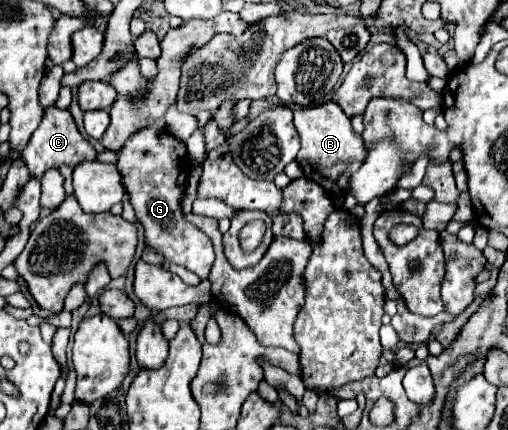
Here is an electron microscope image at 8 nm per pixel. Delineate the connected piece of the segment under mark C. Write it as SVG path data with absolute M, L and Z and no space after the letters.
M50 106L46 112L44 112L44 118L40 122L40 126L34 130L30 142L26 144L26 148L22 150L22 160L24 164L28 166L30 174L34 178L42 178L46 174L46 170L50 168L58 168L62 164L68 164L68 166L76 166L76 162L82 162L82 160L94 160L96 158L96 150L94 146L84 140L84 136L78 132L76 124L74 124L74 118L68 110L60 110L56 106Z

